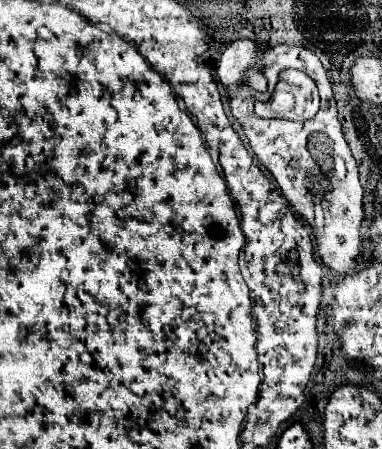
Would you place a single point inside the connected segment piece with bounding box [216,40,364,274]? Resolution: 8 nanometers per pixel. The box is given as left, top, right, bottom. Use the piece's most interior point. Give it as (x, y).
(311, 162)

